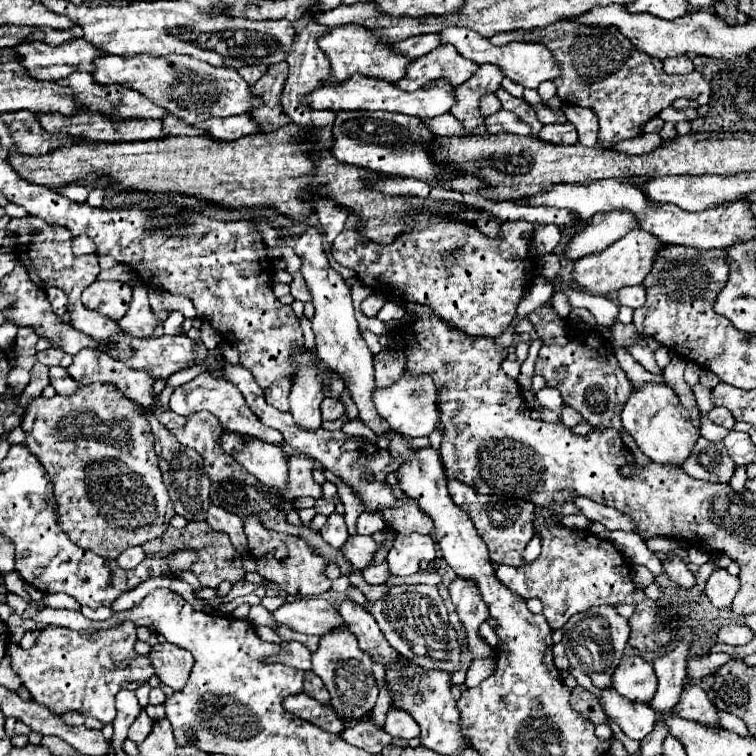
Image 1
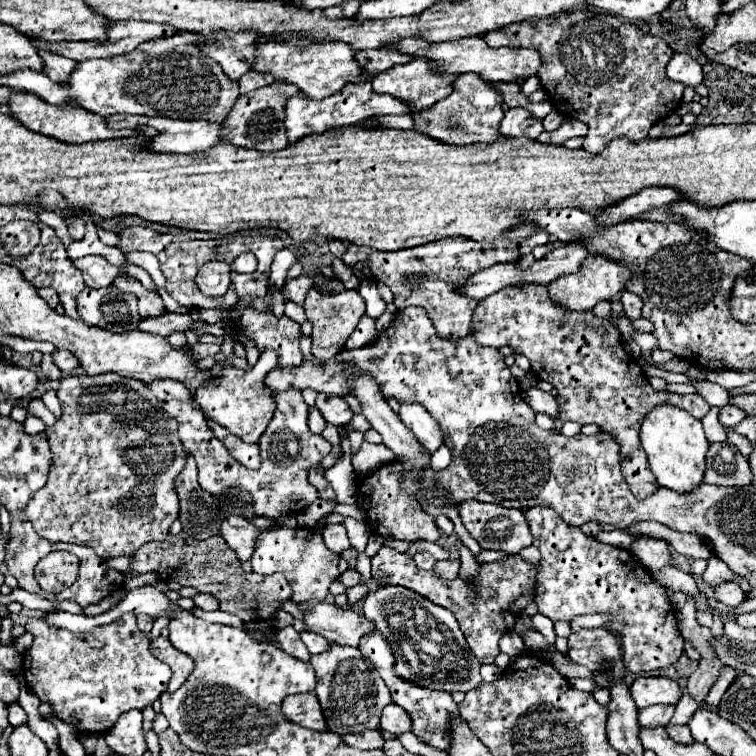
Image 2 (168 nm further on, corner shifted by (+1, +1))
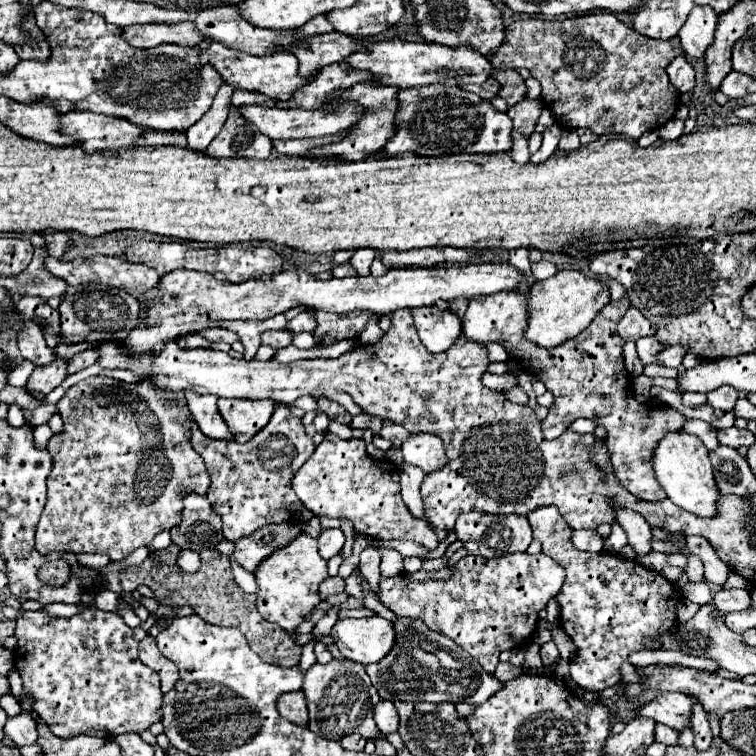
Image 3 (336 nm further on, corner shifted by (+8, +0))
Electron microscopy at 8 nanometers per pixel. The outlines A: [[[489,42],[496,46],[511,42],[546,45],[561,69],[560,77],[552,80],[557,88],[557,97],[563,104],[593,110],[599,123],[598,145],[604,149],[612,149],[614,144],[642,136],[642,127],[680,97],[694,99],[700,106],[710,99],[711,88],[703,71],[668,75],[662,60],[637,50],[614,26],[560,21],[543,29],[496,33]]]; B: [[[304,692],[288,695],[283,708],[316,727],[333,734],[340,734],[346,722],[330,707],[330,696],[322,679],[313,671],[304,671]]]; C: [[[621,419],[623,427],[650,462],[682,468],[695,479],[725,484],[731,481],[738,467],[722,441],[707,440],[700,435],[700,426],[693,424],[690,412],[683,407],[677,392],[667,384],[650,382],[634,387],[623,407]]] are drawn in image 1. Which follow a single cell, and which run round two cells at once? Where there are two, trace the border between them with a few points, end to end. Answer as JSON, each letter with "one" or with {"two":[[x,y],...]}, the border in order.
{"A":"one","B":{"two":[[304,692],[321,703],[329,705]]},"C":{"two":[[701,436],[694,444],[689,456],[683,462],[682,468]]}}

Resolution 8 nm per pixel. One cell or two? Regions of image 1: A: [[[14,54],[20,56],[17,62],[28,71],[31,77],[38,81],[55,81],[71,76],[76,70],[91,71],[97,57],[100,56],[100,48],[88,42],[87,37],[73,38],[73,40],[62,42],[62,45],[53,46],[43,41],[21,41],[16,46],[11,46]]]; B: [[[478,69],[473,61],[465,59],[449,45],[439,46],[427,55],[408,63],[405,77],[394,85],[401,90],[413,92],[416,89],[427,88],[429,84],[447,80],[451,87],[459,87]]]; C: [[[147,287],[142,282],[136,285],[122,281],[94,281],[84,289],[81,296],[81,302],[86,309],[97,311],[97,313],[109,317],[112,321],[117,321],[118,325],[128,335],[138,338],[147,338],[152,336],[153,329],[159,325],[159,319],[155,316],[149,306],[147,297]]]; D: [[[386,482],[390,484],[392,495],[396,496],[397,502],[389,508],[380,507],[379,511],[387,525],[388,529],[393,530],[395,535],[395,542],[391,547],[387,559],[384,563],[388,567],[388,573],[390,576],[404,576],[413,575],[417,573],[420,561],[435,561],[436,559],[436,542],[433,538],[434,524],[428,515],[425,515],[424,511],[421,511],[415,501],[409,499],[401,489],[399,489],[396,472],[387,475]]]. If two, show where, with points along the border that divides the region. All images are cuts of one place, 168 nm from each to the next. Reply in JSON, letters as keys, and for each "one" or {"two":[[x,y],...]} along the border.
{"A":"one","B":"one","C":{"two":[[132,286],[130,303],[118,322]]},"D":{"two":[[396,534],[408,534],[416,531],[432,535]]}}

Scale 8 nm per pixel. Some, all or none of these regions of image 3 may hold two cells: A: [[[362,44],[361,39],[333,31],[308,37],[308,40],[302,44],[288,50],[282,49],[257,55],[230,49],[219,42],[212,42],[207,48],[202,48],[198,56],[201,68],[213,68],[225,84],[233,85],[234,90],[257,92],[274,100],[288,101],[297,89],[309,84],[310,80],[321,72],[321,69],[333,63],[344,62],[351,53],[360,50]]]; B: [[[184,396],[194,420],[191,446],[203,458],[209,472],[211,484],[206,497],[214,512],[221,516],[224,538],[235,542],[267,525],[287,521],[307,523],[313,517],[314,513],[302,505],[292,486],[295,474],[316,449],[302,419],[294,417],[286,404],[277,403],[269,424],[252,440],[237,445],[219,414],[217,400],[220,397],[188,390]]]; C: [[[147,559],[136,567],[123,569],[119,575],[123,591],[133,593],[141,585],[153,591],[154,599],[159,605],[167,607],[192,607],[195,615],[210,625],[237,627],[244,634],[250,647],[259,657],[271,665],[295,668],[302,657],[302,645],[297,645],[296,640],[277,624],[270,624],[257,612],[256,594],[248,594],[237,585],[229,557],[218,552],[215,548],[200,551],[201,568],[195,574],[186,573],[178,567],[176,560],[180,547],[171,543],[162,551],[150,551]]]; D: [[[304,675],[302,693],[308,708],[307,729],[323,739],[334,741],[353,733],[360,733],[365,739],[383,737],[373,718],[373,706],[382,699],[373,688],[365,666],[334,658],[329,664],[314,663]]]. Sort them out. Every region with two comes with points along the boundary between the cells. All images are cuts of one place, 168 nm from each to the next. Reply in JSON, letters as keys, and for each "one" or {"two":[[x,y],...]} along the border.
{"A":{"two":[[288,50],[298,61],[297,72],[299,75],[309,80]]},"B":{"two":[[194,424],[210,438],[233,440]]},"C":"one","D":"one"}

